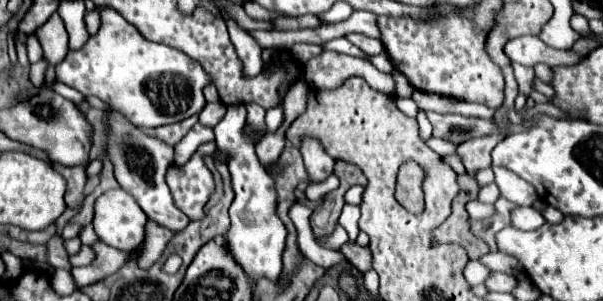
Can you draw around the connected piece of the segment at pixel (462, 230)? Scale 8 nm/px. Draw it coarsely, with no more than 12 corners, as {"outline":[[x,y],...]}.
{"outline":[[465,207],[433,231],[436,243],[461,245],[471,259],[489,245],[471,233]]}

